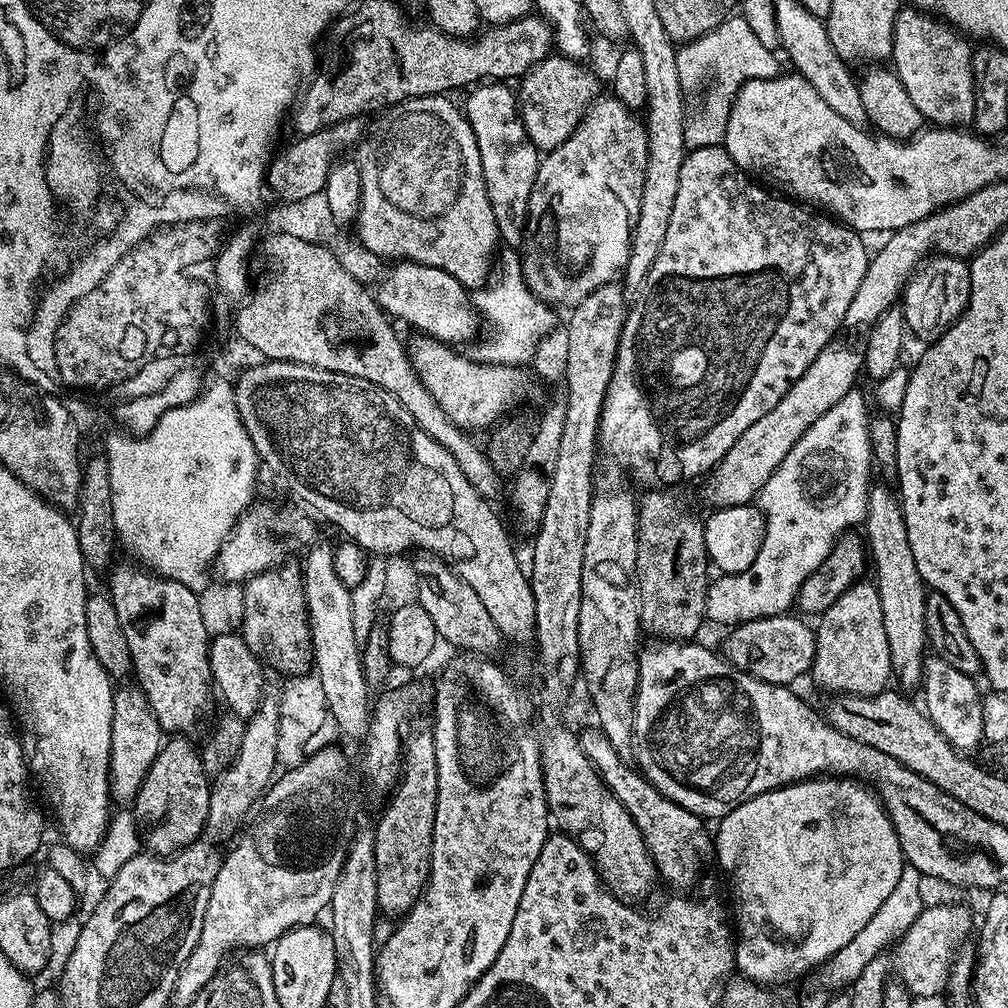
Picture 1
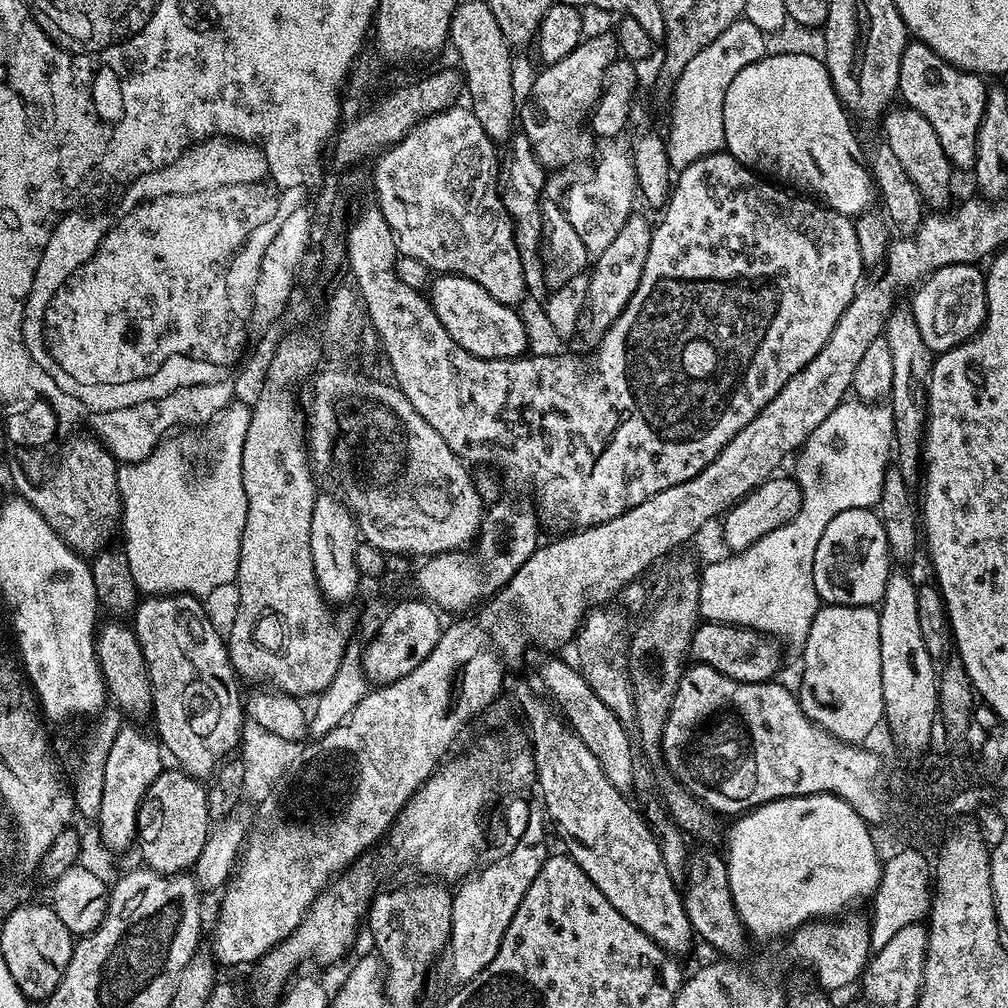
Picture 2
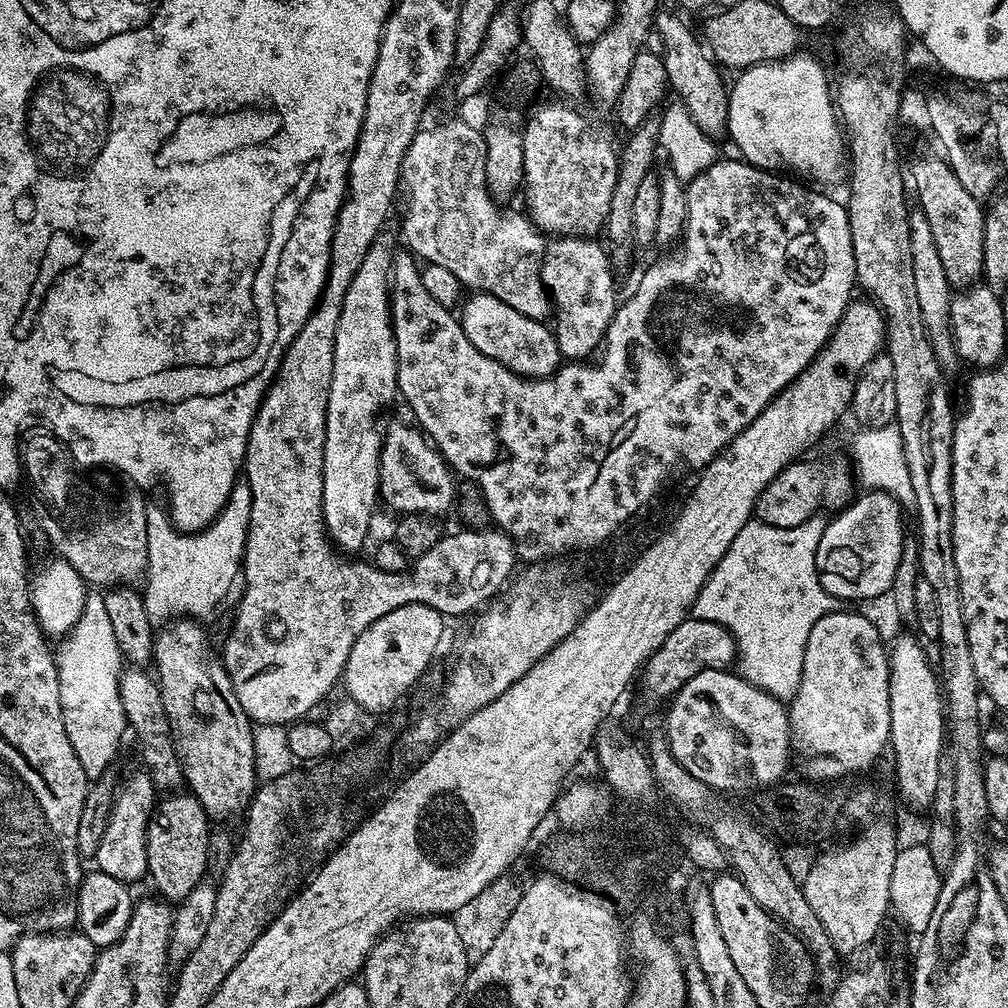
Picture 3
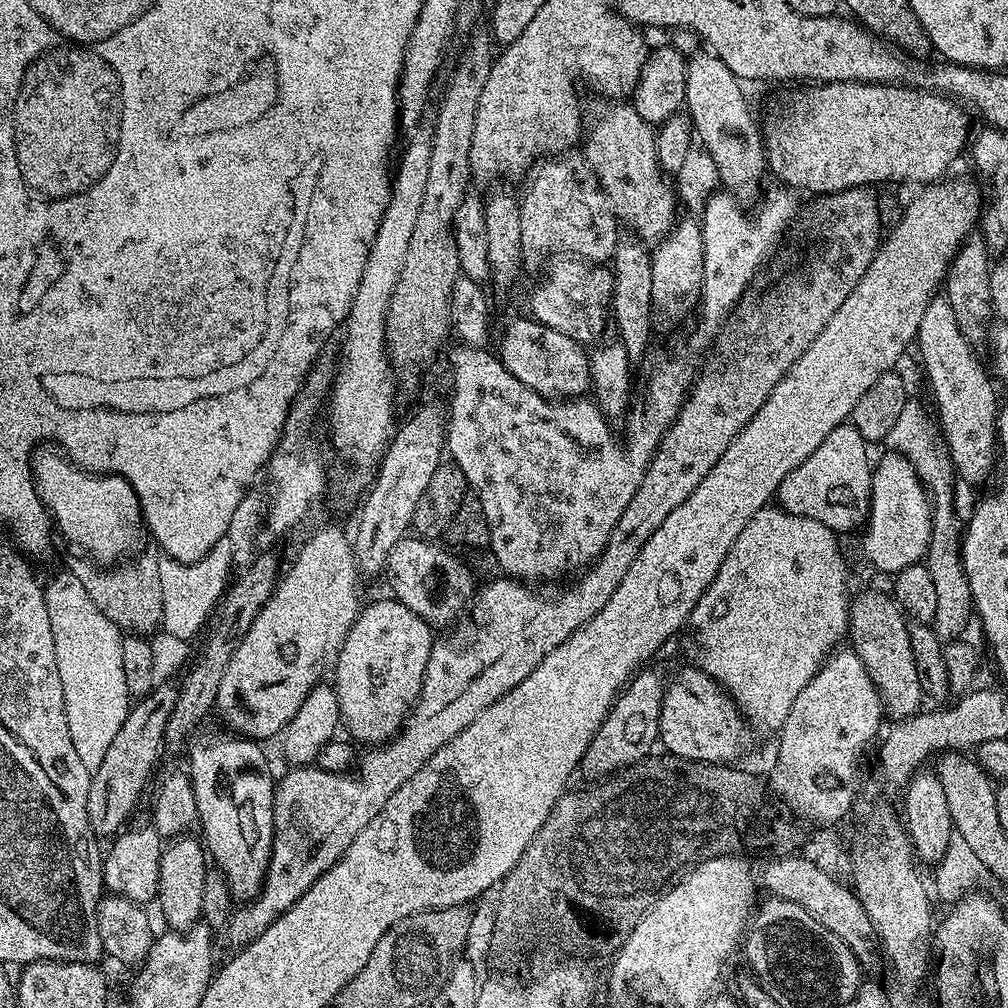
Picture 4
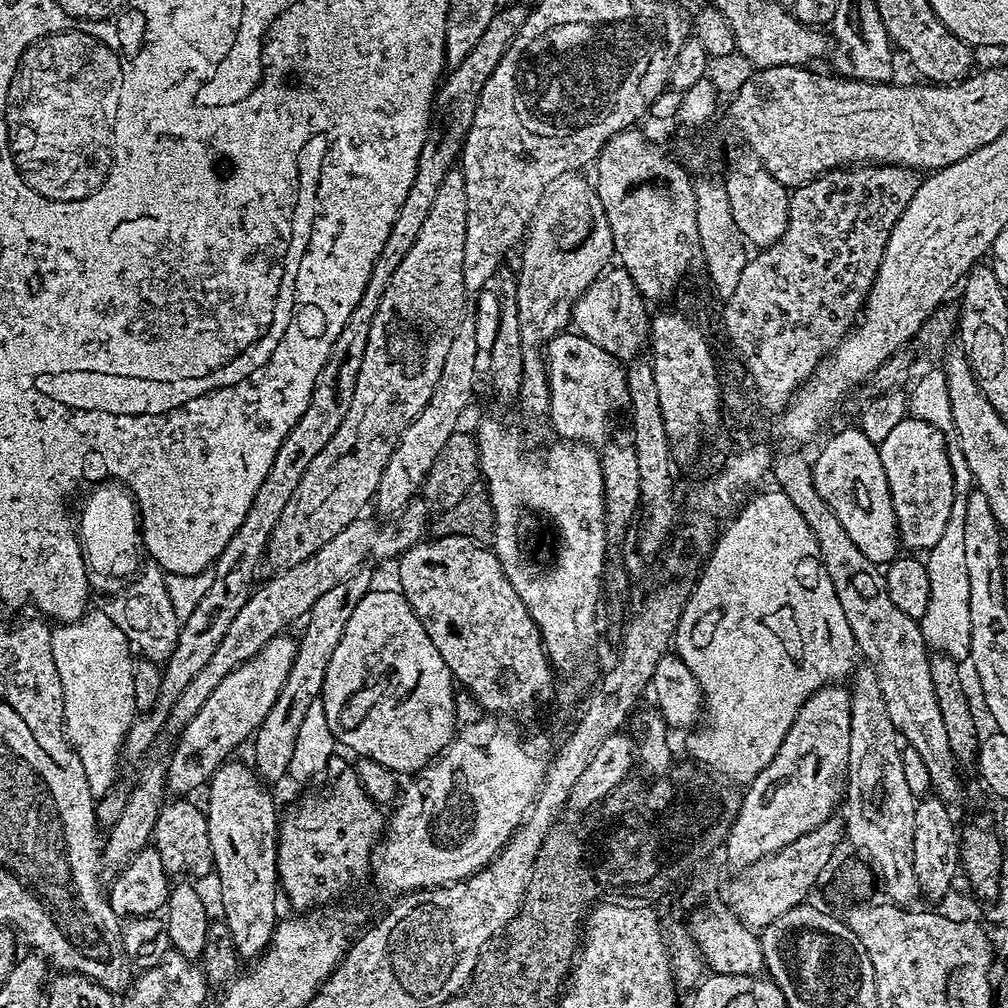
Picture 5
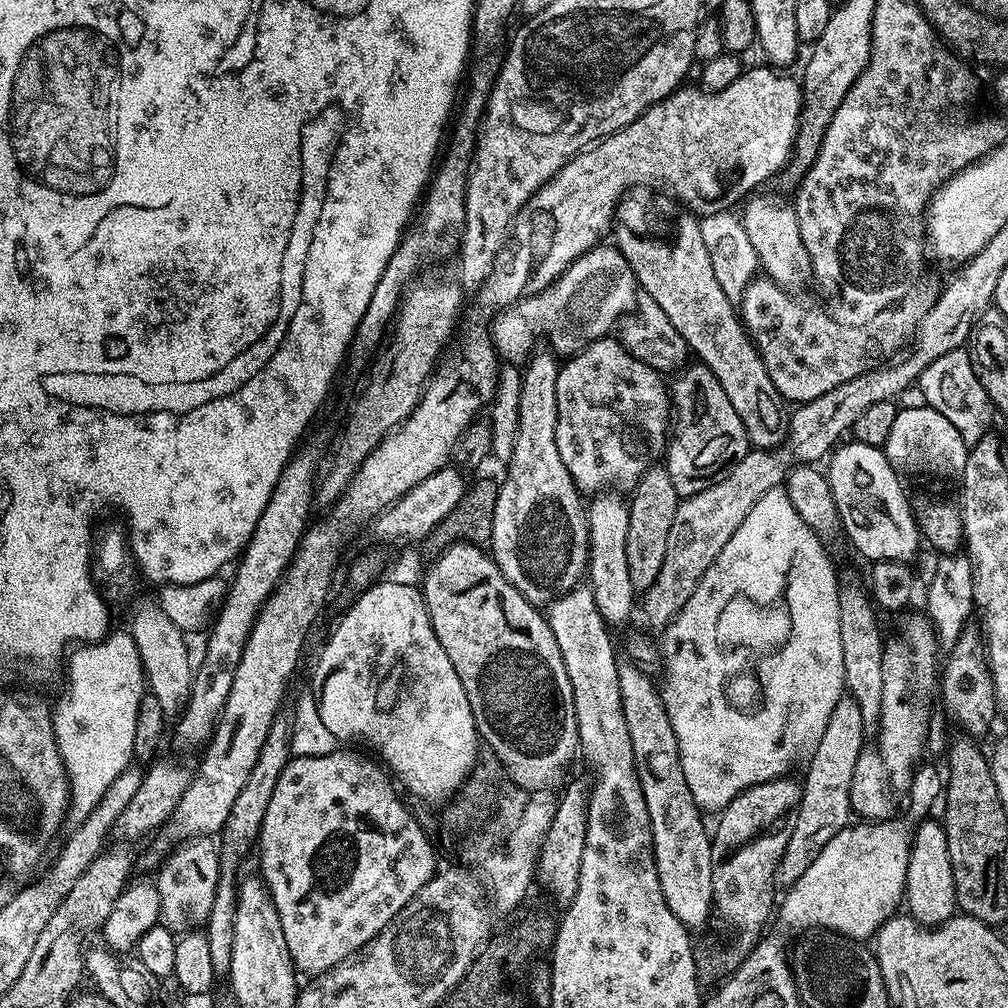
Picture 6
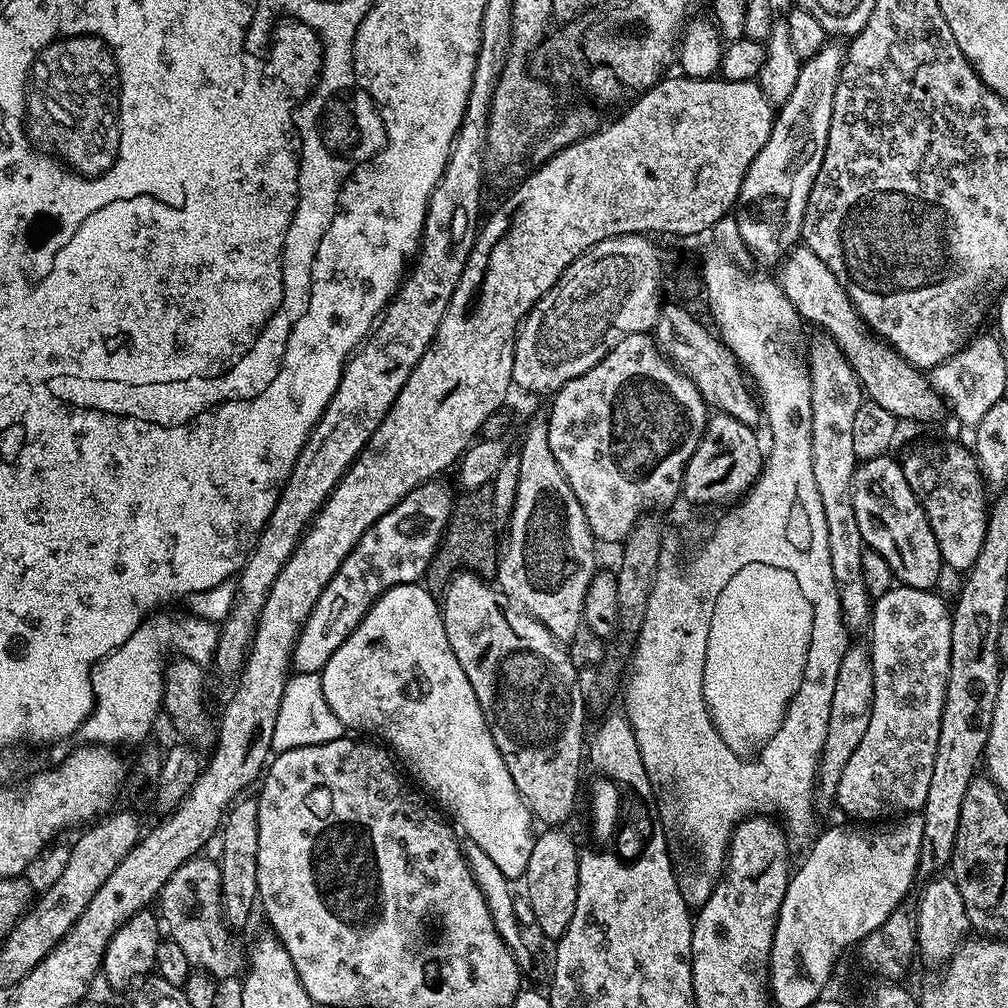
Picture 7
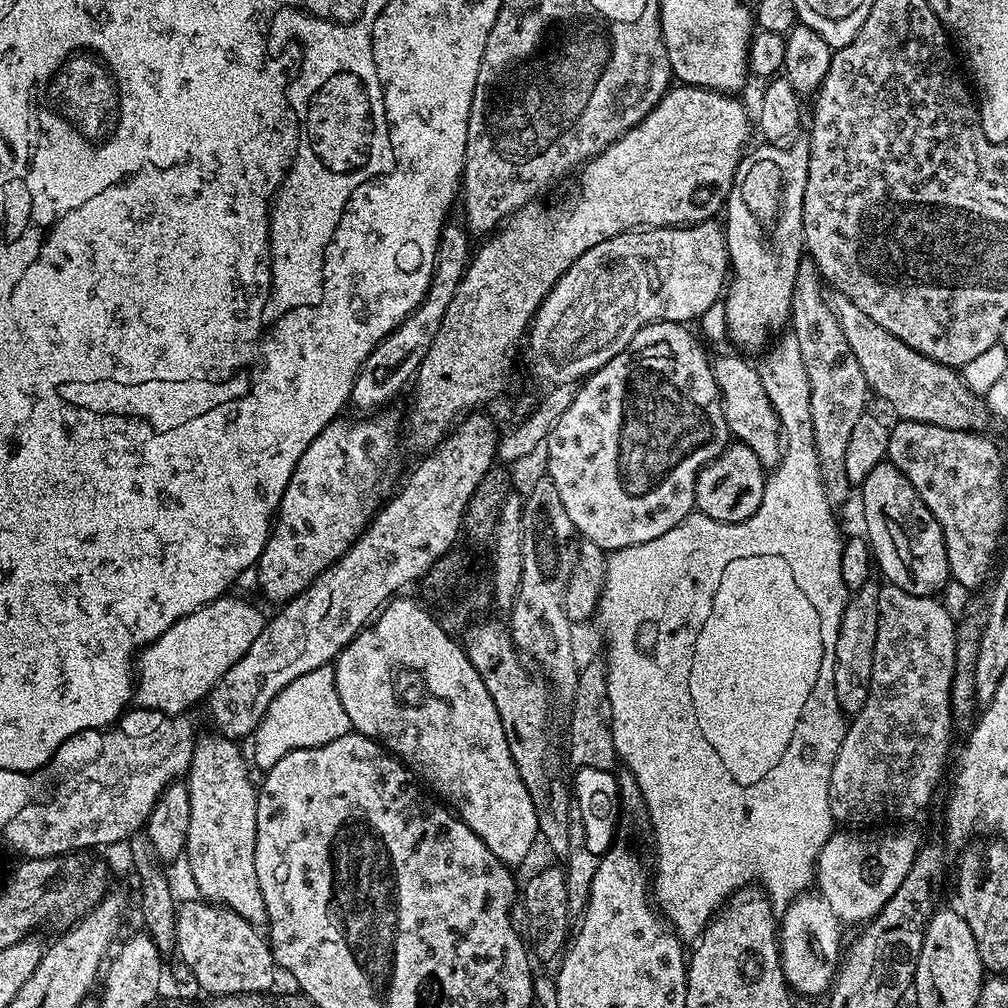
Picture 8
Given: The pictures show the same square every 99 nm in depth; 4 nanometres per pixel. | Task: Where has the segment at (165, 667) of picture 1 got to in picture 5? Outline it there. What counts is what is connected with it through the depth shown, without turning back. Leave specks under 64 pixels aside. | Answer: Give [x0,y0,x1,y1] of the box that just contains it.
[206,762,278,958]

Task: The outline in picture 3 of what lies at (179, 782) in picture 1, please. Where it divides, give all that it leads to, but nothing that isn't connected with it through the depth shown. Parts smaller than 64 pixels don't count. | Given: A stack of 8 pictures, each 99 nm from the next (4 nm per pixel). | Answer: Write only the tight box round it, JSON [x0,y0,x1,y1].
[147,792,211,904]

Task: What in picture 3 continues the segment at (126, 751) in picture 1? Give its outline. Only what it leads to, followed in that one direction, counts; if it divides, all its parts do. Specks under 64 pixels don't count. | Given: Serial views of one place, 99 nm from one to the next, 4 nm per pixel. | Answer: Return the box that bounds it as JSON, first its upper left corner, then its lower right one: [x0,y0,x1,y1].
[94,770,158,886]

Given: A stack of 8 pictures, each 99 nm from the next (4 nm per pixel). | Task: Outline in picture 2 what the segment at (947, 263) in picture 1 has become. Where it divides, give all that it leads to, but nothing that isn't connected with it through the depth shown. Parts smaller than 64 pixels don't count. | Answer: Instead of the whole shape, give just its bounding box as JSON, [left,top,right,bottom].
[910,264,988,354]

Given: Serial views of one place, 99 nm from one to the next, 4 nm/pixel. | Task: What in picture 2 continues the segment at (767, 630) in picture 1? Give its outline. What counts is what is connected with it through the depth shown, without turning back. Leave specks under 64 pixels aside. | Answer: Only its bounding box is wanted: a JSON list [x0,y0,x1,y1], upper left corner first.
[691,623,780,684]

